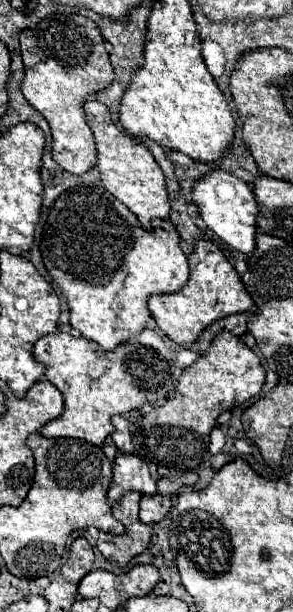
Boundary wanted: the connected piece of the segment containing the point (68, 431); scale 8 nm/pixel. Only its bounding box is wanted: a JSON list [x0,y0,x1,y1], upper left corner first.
[34,331,176,445]

